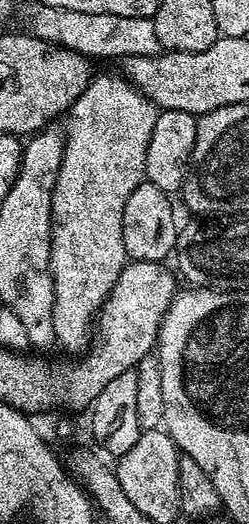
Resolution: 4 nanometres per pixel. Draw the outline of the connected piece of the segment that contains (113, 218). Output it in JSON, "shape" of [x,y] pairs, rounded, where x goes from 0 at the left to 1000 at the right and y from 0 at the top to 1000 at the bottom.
{"shape":[[[418,139],[406,143],[373,145],[369,155],[345,166],[345,174],[329,174],[329,181],[313,181],[313,189],[293,197],[289,206],[273,210],[265,218],[265,229],[273,229],[273,239],[253,240],[257,250],[257,294],[249,296],[249,315],[233,326],[225,347],[217,349],[217,368],[209,372],[209,477],[201,479],[201,510],[209,511],[209,538],[217,540],[217,639],[225,641],[225,656],[249,668],[261,666],[261,676],[273,677],[321,677],[349,668],[361,656],[361,637],[378,628],[378,615],[386,609],[386,599],[402,595],[410,578],[430,571],[442,555],[458,548],[458,540],[474,532],[474,525],[498,515],[506,500],[518,496],[514,481],[506,471],[490,464],[490,403],[506,395],[506,380],[522,380],[522,365],[538,365],[538,357],[554,357],[566,345],[578,344],[578,313],[586,311],[586,281],[602,273],[602,250],[618,250],[618,235],[627,233],[631,206],[610,198],[602,189],[574,185],[550,170],[522,160],[494,145],[470,143],[470,147],[446,147],[442,141]]]}

